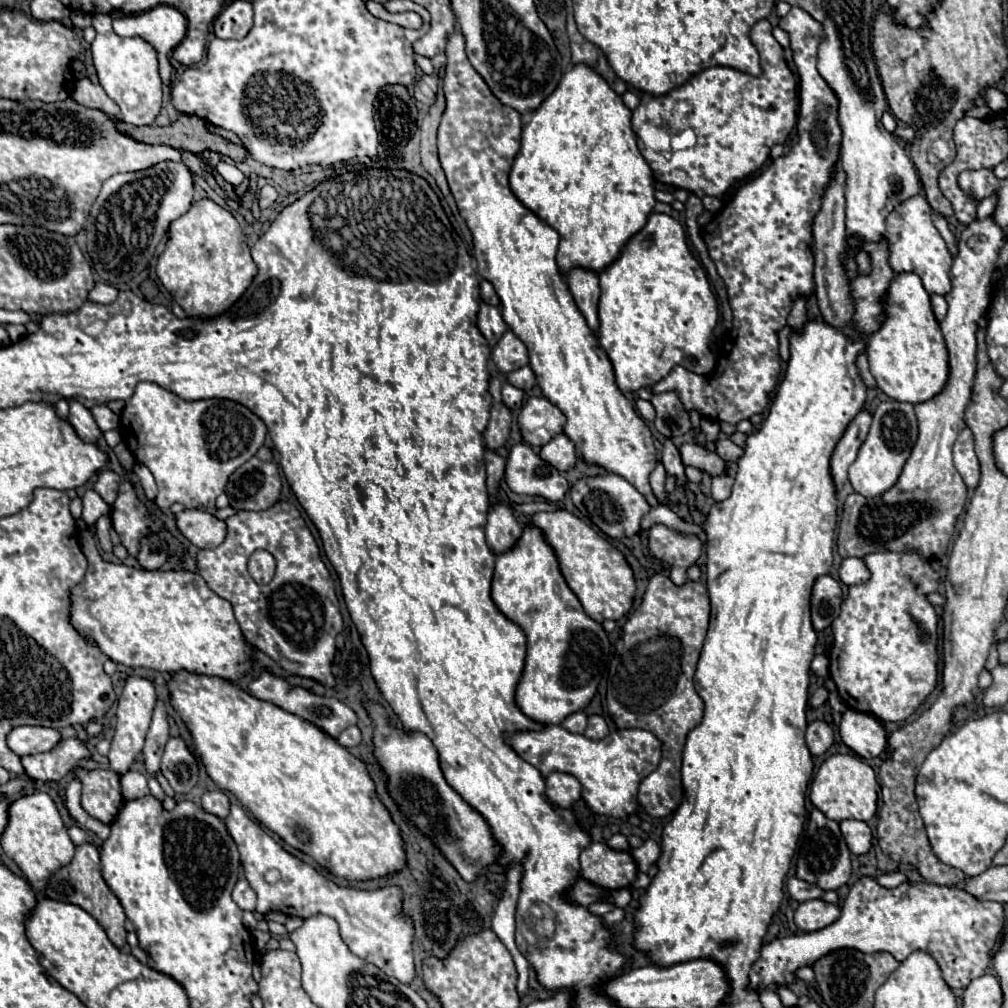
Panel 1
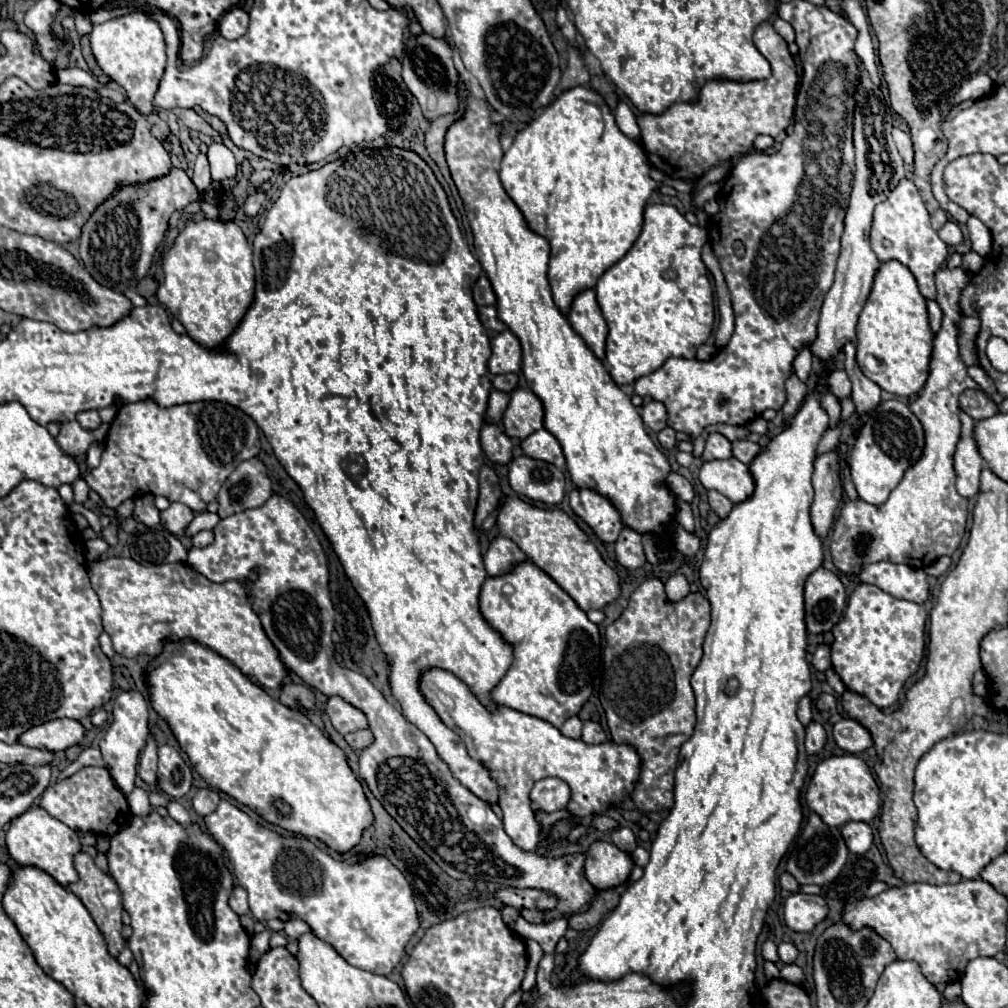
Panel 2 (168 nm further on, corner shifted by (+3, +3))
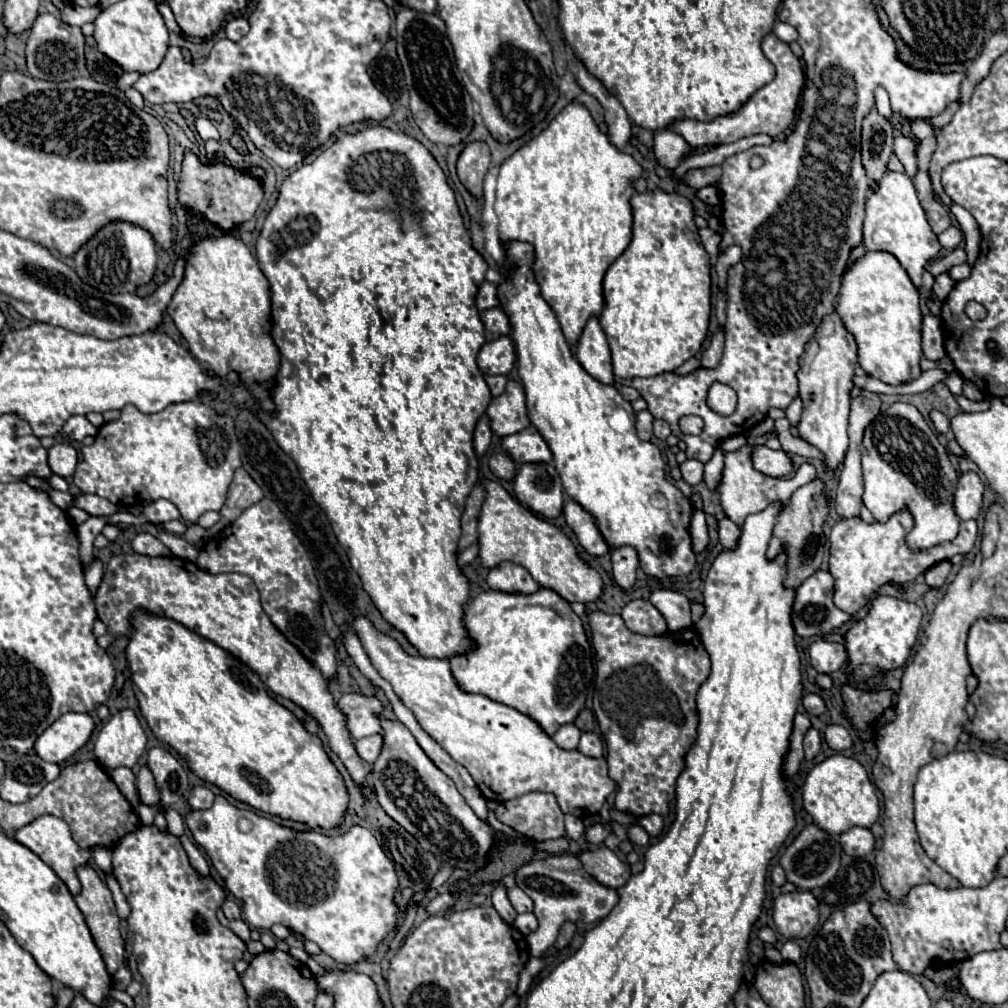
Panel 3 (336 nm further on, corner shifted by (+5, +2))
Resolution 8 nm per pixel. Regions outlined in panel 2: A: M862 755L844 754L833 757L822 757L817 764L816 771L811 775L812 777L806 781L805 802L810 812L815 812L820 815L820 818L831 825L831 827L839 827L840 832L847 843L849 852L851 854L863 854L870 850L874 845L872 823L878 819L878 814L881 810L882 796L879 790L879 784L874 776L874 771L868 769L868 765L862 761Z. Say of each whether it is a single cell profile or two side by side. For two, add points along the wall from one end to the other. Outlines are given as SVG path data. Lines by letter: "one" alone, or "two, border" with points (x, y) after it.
A: two, border (869, 824), (861, 820), (850, 820), (839, 828)

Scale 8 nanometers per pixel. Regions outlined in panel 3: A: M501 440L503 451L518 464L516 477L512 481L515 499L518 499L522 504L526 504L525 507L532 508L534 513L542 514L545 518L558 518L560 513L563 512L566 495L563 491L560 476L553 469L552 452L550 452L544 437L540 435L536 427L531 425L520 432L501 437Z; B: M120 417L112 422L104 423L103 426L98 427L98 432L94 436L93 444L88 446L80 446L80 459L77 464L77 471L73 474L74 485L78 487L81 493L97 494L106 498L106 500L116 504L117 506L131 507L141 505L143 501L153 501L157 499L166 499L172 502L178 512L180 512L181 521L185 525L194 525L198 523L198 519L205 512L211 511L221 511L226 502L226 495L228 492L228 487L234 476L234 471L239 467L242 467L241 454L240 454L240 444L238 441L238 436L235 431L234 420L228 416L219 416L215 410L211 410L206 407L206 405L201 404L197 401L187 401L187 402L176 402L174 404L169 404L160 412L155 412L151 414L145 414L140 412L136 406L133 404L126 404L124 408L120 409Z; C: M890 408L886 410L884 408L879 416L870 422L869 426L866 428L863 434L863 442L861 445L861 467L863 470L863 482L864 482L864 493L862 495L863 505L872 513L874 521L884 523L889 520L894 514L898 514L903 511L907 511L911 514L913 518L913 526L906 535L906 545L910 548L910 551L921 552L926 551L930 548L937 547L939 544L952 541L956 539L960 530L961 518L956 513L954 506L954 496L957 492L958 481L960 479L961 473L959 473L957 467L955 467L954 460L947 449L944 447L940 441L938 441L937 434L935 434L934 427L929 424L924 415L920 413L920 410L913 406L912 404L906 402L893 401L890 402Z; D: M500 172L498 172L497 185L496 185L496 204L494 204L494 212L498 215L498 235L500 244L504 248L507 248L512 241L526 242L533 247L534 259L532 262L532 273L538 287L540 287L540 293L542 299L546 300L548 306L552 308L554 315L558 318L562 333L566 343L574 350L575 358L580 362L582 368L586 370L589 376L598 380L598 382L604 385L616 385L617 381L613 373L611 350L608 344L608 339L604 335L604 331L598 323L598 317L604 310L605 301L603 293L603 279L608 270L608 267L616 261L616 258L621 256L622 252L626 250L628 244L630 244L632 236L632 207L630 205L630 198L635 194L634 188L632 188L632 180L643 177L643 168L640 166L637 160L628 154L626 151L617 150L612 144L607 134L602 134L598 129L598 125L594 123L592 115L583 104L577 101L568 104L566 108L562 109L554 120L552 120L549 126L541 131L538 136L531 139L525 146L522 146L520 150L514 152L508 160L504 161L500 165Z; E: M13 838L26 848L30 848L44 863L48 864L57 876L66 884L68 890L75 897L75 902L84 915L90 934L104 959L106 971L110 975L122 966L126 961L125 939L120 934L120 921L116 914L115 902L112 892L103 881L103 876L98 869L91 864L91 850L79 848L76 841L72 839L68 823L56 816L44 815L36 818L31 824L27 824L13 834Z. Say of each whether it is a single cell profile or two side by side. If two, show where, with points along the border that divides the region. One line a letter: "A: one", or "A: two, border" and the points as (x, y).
A: two, border (551, 463), (536, 461), (518, 465)
B: one
C: one
D: two, border (597, 317), (593, 316), (585, 324), (574, 350)
E: two, border (90, 864), (81, 865), (76, 869), (80, 890), (75, 897)

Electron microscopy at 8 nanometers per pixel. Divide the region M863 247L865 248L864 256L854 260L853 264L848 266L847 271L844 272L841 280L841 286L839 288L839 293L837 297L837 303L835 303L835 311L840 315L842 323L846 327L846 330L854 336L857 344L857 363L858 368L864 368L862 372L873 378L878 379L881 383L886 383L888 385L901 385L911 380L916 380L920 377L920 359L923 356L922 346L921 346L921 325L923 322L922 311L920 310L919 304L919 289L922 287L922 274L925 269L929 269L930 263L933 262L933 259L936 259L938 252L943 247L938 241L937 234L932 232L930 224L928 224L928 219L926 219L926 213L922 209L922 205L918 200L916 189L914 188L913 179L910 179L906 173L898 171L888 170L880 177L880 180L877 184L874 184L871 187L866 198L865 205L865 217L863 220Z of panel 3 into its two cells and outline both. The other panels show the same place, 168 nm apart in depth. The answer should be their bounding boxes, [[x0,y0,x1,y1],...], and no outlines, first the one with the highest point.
[[863,170,943,288],[835,251,923,385]]

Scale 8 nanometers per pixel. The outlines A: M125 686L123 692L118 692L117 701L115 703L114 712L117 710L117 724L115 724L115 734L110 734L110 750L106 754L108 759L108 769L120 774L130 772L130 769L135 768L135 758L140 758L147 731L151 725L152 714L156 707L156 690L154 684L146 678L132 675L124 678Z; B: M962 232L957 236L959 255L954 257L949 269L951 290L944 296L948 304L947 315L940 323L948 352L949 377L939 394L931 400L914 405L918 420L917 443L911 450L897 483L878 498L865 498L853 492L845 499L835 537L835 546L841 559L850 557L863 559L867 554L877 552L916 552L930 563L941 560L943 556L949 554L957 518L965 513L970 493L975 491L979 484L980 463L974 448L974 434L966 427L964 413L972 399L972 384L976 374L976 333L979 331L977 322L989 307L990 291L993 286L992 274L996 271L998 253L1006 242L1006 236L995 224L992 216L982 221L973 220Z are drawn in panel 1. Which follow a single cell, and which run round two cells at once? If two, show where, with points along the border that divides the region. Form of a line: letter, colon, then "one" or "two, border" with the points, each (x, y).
A: one
B: two, border (966, 427), (955, 439), (951, 454), (954, 467), (969, 493)

